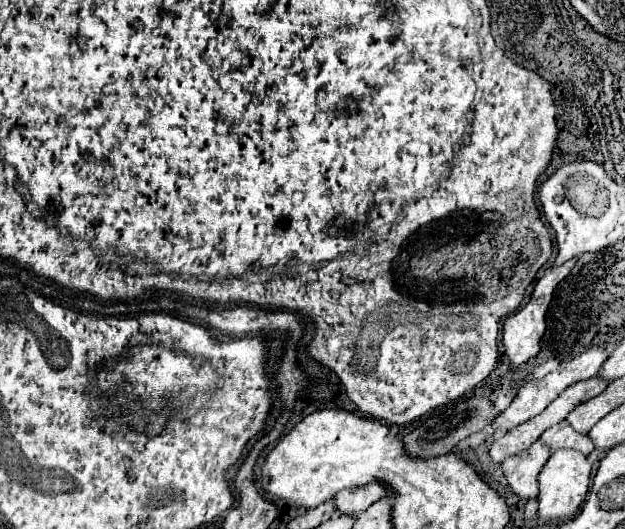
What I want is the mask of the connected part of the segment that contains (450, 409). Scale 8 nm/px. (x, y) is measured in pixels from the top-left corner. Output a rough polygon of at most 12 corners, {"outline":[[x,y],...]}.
{"outline":[[461,397],[427,413],[403,439],[409,455],[445,455],[499,411]]}

